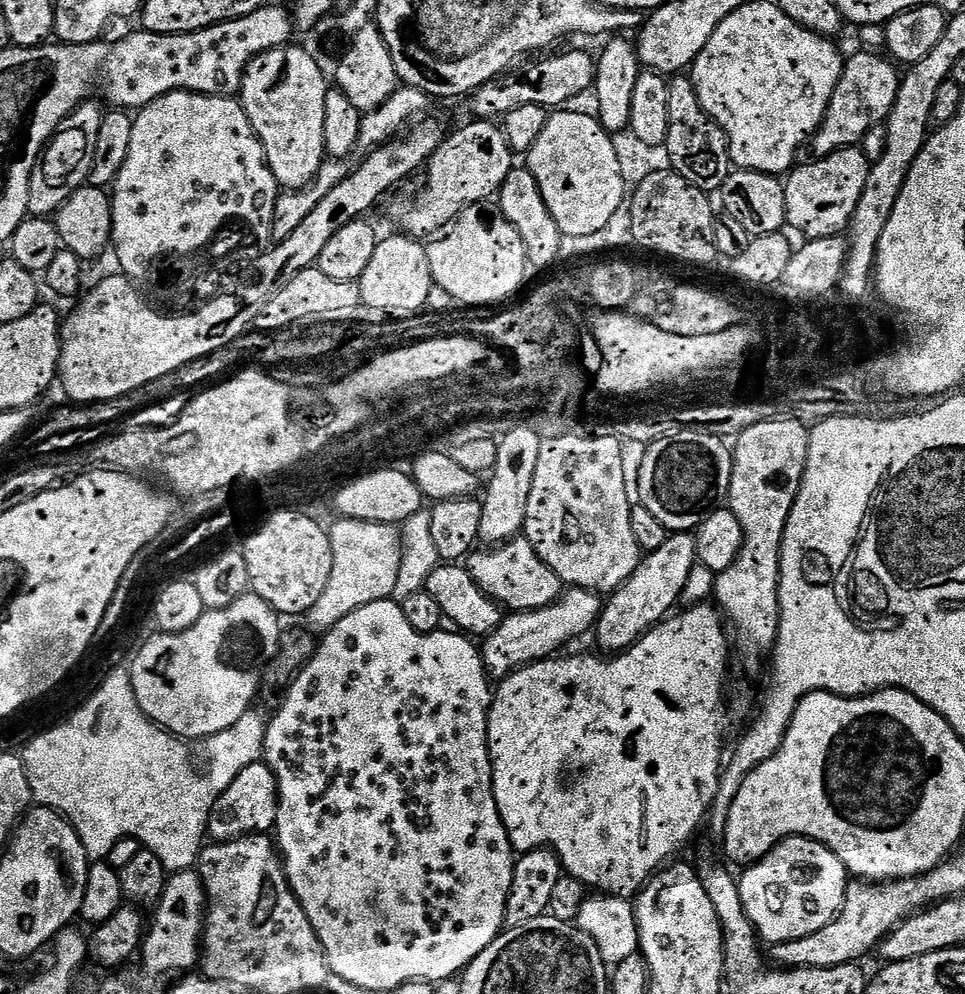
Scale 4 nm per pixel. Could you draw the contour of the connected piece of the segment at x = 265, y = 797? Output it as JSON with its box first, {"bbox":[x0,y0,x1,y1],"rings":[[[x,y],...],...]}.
{"bbox":[207,762,278,842],"rings":[[[266,762],[251,764],[226,786],[226,790],[214,802],[214,810],[208,819],[207,835],[216,842],[227,842],[237,840],[243,836],[254,836],[257,834],[268,834],[276,827],[278,818],[278,782],[276,775],[270,770]]]}

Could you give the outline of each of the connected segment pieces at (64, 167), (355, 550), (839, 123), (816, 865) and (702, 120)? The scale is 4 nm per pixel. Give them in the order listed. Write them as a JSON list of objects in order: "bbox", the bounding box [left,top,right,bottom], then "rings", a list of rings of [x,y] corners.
[{"bbox":[28,102,104,217],"rings":[[[93,102],[81,103],[56,128],[56,134],[48,141],[48,147],[36,165],[30,182],[28,210],[33,216],[51,217],[72,195],[89,183],[94,166],[94,146],[98,146],[98,130],[102,127],[104,112]]]},{"bbox":[306,520,403,632],"rings":[[[345,520],[335,521],[333,528],[329,529],[331,538],[332,566],[330,582],[327,583],[321,598],[314,604],[306,614],[306,621],[318,632],[325,632],[337,625],[345,616],[353,613],[370,602],[391,599],[394,590],[401,583],[401,562],[403,560],[403,548],[400,544],[402,535],[401,529],[397,525],[384,523],[367,523],[365,520]]]},{"bbox":[806,52,902,160],"rings":[[[856,52],[845,59],[844,73],[830,98],[828,112],[806,148],[812,160],[821,160],[843,148],[857,147],[871,128],[887,121],[898,98],[902,76],[899,71],[896,73],[897,65],[891,59],[881,56]]]},{"bbox":[739,836,850,945],"rings":[[[791,836],[767,852],[761,860],[743,869],[744,877],[739,877],[742,906],[756,927],[757,937],[769,945],[785,944],[791,940],[801,940],[826,926],[840,912],[844,895],[850,883],[850,874],[842,861],[825,844],[809,840],[807,836]]]},{"bbox":[666,74,734,194],"rings":[[[684,74],[671,77],[670,90],[670,134],[666,145],[671,171],[677,172],[686,182],[698,186],[698,190],[709,194],[719,193],[726,178],[734,171],[732,155],[726,134],[706,110],[702,110],[702,102],[698,102],[698,94],[694,90],[691,79]]]}]

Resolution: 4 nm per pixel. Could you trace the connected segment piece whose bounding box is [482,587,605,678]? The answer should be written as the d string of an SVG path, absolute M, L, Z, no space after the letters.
M569 587L560 599L544 608L505 615L503 623L482 640L484 667L489 677L503 678L527 664L555 657L563 644L570 643L575 636L584 636L587 632L589 635L595 629L604 605L605 601L589 588Z

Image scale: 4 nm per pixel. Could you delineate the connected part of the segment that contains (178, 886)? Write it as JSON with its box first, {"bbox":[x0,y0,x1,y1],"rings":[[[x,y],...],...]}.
{"bbox":[142,870,206,976],"rings":[[[196,870],[177,872],[169,875],[168,885],[160,903],[155,905],[156,917],[151,917],[150,927],[142,941],[142,957],[144,964],[152,972],[161,972],[168,976],[171,972],[188,974],[197,967],[202,956],[202,937],[204,934],[204,918],[206,915],[206,897],[204,883],[200,881],[200,873]]]}

